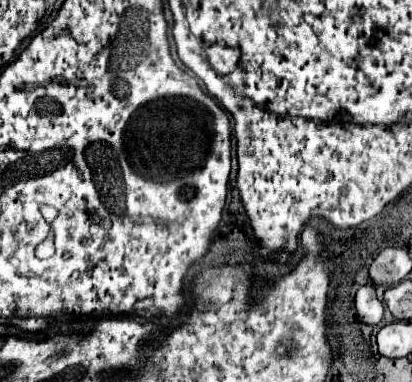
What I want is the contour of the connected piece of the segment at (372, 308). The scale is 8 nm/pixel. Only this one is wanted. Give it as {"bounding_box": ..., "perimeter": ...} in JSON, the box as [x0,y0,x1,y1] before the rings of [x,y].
{"bounding_box":[355,283,383,325],"perimeter":[[[371,283],[363,285],[355,295],[357,317],[367,325],[379,325],[383,319],[383,303],[377,299],[377,293]]]}

